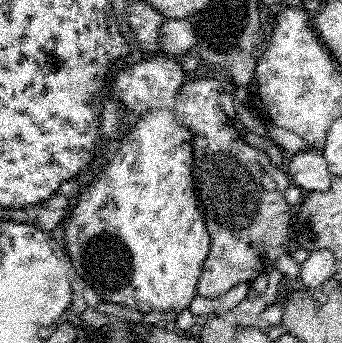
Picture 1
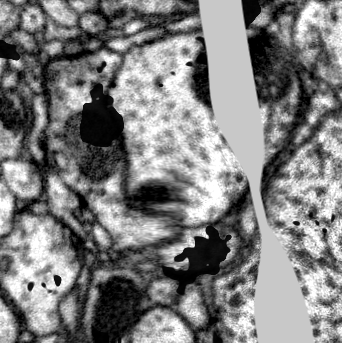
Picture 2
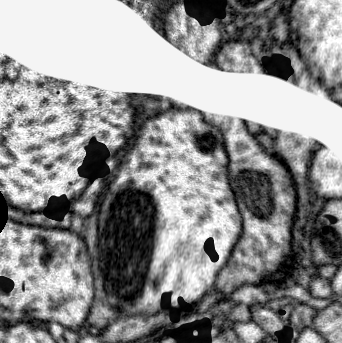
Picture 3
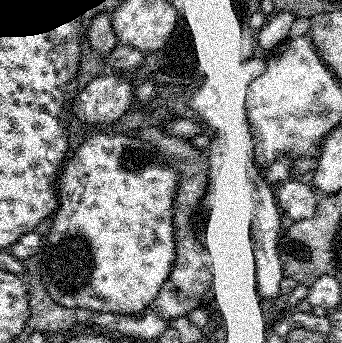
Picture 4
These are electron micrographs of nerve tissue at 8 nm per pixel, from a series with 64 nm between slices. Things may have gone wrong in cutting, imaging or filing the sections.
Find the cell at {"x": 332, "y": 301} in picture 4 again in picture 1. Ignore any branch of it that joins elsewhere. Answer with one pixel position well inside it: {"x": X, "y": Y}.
{"x": 320, "y": 268}

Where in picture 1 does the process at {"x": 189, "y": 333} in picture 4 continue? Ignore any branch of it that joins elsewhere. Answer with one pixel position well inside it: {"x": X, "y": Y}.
{"x": 249, "y": 340}

